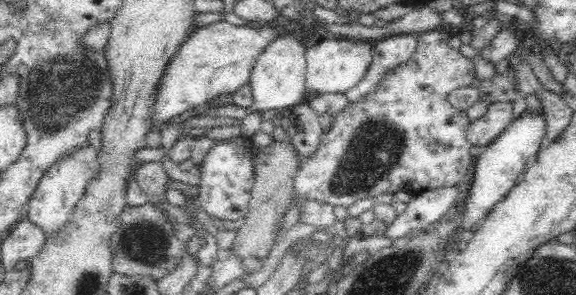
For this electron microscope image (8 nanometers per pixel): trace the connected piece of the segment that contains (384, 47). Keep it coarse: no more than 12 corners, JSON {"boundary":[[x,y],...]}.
{"boundary":[[416,34],[388,35],[374,43],[364,76],[346,92],[349,102],[380,88],[388,72],[408,63]]}

